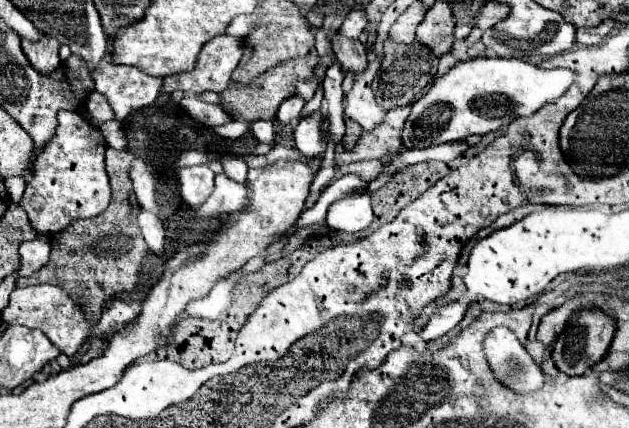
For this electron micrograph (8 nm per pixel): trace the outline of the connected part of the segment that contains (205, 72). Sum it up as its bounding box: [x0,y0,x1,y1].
[163,35,243,93]

